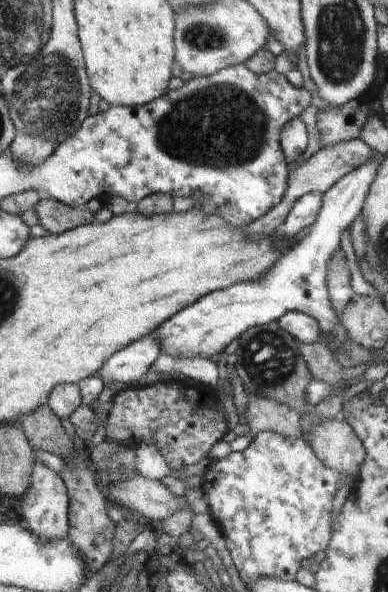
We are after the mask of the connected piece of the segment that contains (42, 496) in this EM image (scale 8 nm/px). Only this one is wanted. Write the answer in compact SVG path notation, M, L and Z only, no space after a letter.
M36 463L31 475L30 489L22 497L22 517L26 523L26 528L43 542L54 542L69 537L68 527L71 527L71 507L68 507L68 496L60 475L56 475L55 471L44 464Z

